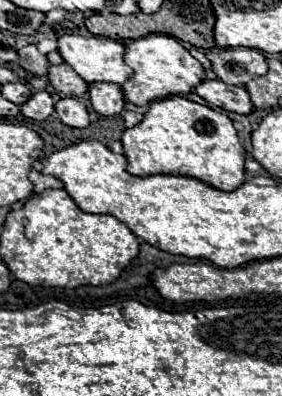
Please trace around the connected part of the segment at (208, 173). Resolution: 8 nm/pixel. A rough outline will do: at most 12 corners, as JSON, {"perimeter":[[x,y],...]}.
{"perimeter":[[153,101],[121,141],[131,175],[245,181],[227,113]]}

